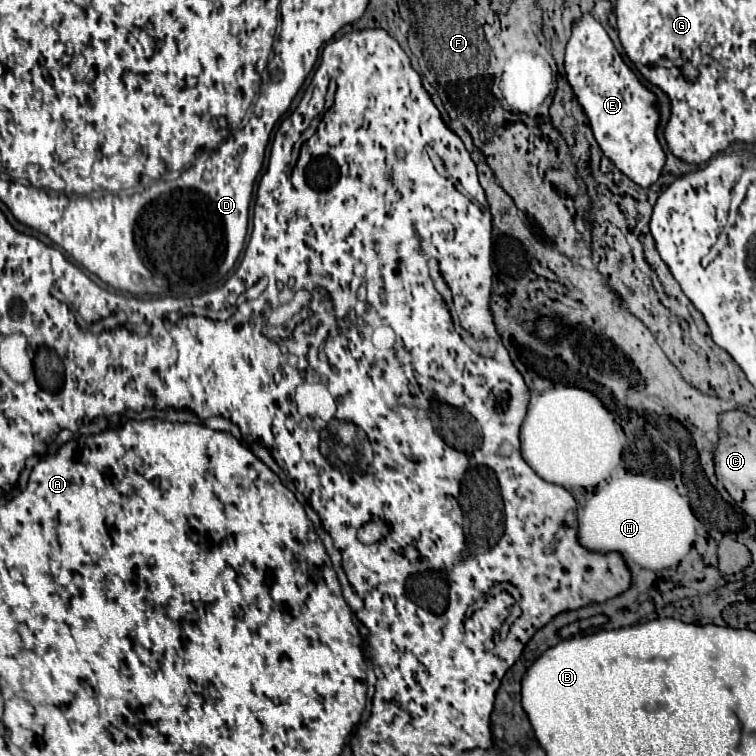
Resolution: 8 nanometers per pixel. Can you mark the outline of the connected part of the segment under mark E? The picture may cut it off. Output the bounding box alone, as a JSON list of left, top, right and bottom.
[564,15,666,187]

